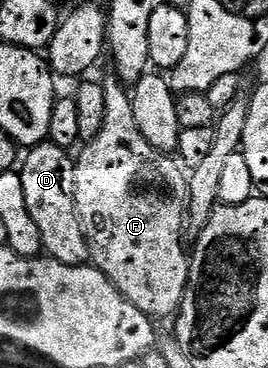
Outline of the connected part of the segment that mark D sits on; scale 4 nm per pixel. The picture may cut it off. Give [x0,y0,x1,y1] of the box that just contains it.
[19,143,89,266]

